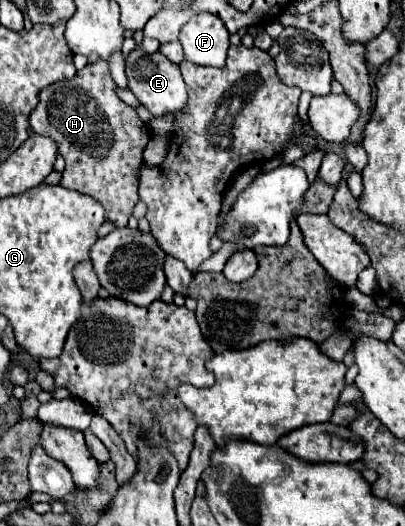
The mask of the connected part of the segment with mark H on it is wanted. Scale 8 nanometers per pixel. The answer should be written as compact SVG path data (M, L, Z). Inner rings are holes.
M98 60L78 70L72 80L44 88L38 106L30 114L30 126L34 132L52 136L60 144L60 154L66 160L60 186L90 194L104 206L106 220L112 220L116 228L126 226L138 202L142 152L150 132L136 110L118 98L108 64ZM56 88L68 90L68 96L60 98Z

